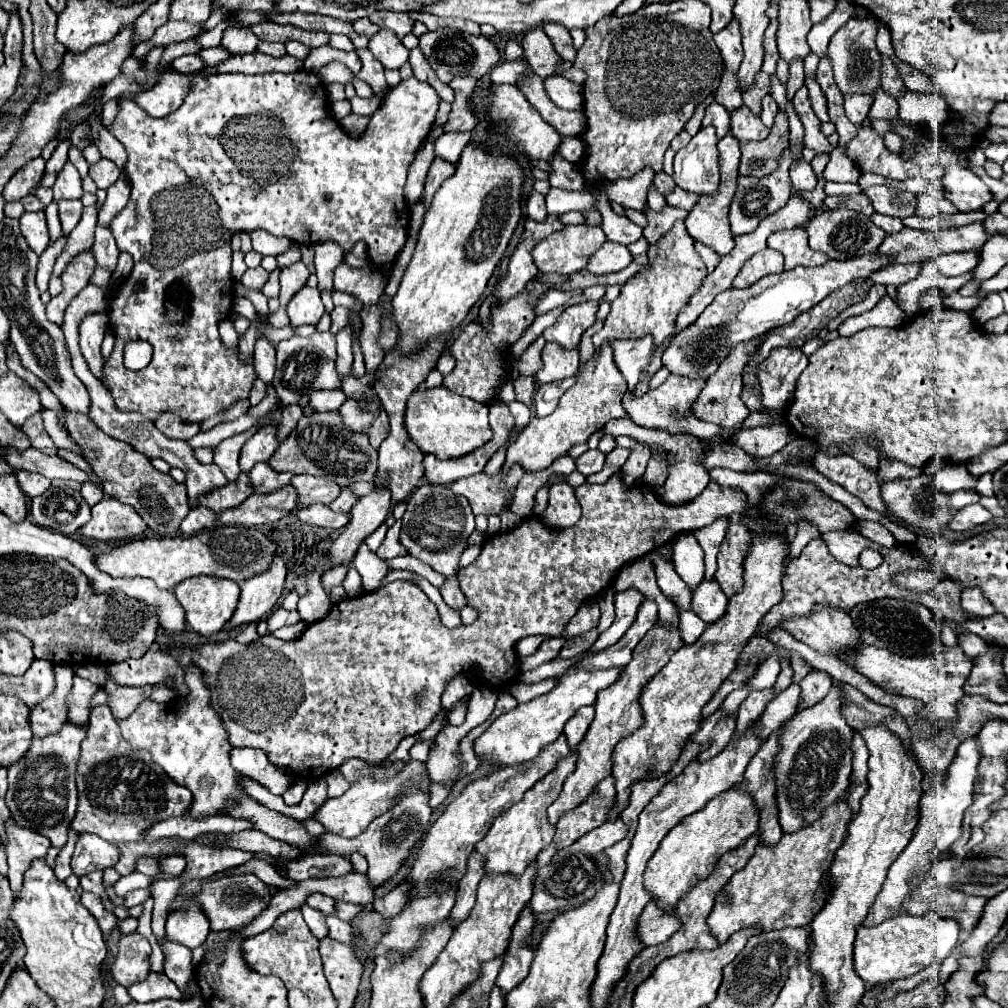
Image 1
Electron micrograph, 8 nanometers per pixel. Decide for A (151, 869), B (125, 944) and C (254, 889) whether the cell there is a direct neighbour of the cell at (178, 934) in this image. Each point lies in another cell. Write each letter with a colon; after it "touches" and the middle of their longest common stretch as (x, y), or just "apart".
A: apart
B: apart
C: touches (200, 906)

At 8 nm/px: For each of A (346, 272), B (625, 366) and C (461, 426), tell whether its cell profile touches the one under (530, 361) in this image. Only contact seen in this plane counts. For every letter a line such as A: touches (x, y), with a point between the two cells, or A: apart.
A: apart
B: apart
C: apart

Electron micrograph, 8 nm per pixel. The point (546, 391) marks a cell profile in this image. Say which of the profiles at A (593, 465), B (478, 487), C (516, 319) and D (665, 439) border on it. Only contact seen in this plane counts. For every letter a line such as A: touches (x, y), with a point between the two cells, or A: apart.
A: apart
B: apart
C: apart
D: apart

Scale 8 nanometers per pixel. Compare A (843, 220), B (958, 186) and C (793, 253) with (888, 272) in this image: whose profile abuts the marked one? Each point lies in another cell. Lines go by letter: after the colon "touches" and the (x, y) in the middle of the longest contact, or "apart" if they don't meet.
A: apart
B: apart
C: apart

